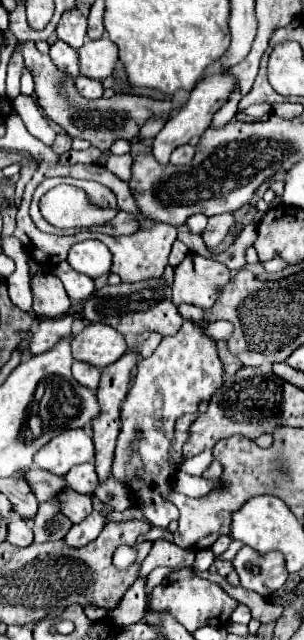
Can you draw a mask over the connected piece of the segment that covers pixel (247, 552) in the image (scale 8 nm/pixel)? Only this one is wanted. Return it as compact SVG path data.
M242 547L232 563L240 577L240 585L264 597L278 591L288 579L284 555L280 551L260 553L252 547Z

